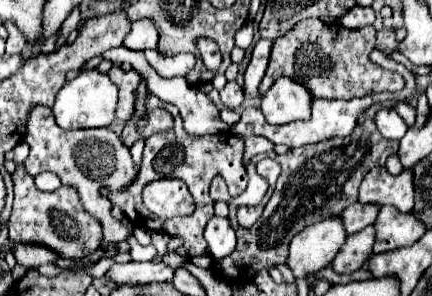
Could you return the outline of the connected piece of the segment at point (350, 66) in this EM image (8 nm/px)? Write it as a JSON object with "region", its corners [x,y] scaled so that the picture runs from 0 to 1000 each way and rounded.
{"region":[[[715,61],[678,88],[660,122],[641,128],[632,142],[623,230],[600,284],[600,318],[609,324],[627,284],[664,257],[683,270],[688,284],[701,284],[720,324],[734,331],[785,331],[785,338],[813,338],[836,331],[863,311],[924,311],[938,291],[933,257],[919,243],[891,236],[859,209],[854,182],[868,162],[868,95],[845,88],[831,101],[808,101],[789,81],[748,81],[734,61]]]}

